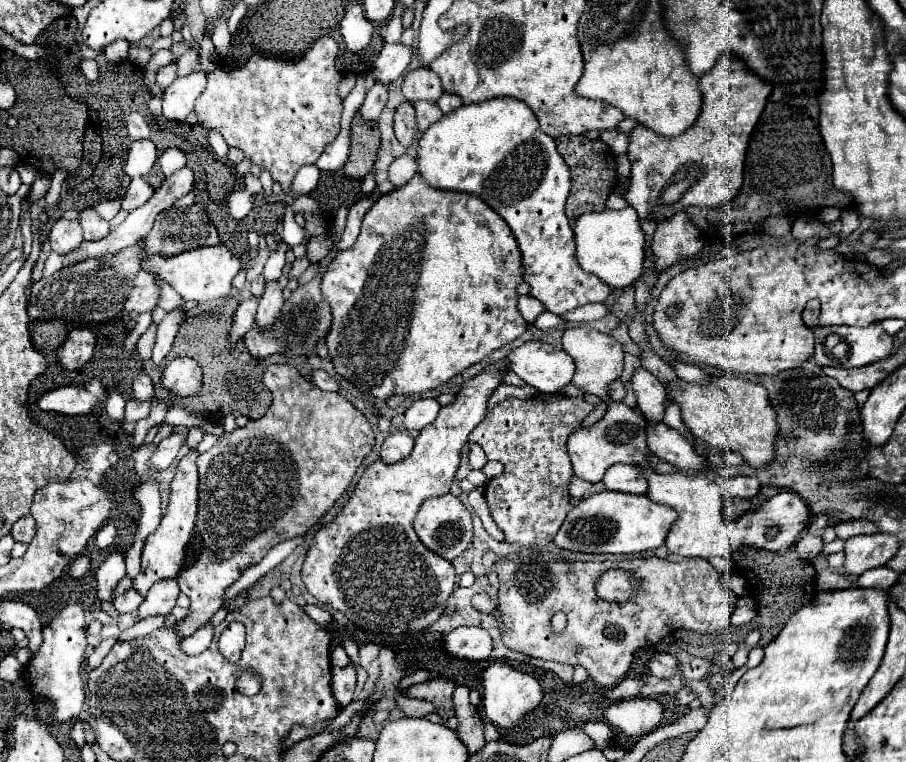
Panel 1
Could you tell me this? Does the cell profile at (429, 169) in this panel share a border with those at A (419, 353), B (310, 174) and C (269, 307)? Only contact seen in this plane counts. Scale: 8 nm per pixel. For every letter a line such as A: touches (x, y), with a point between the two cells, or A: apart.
A: touches (488, 206)
B: apart
C: apart

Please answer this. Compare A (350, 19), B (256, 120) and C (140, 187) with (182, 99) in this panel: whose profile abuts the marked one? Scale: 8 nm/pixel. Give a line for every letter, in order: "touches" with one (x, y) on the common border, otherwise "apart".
A: apart
B: touches (199, 93)
C: apart

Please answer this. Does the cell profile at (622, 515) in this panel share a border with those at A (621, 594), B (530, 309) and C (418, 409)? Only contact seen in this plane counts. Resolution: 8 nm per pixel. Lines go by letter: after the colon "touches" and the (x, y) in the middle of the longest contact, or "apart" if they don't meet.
A: apart
B: apart
C: apart

